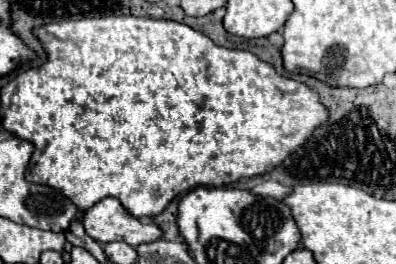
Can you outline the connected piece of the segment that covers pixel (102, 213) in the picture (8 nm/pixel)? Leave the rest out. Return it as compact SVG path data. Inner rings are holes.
M106 197L88 209L82 225L86 227L86 233L100 243L122 239L132 247L138 247L142 243L154 243L162 239L162 229L156 223L130 215L114 197Z

